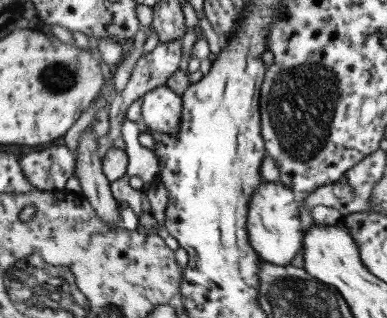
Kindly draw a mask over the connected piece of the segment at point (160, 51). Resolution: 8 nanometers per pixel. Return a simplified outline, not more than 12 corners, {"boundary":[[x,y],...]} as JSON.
{"boundary":[[159,41],[142,54],[123,90],[109,99],[109,129],[96,142],[103,156],[120,137],[133,99],[165,85],[180,61],[180,42]]}

